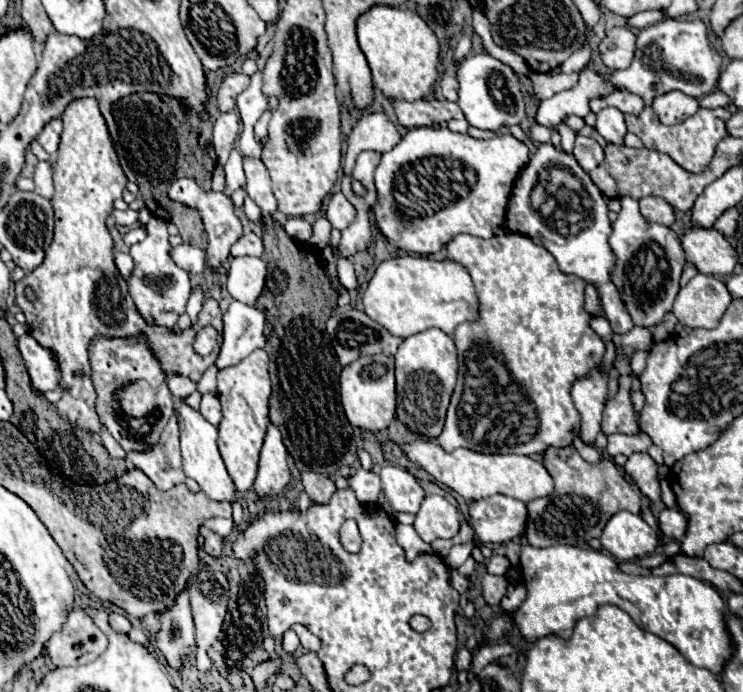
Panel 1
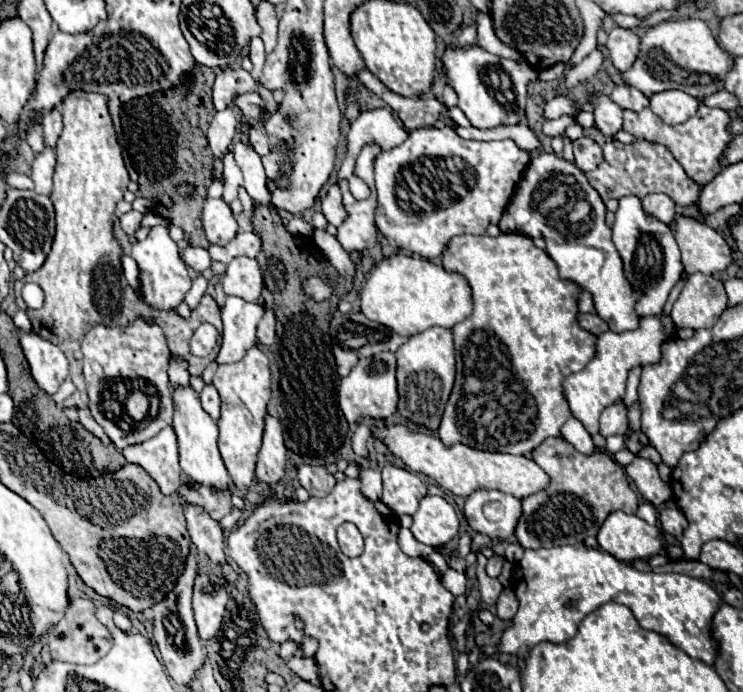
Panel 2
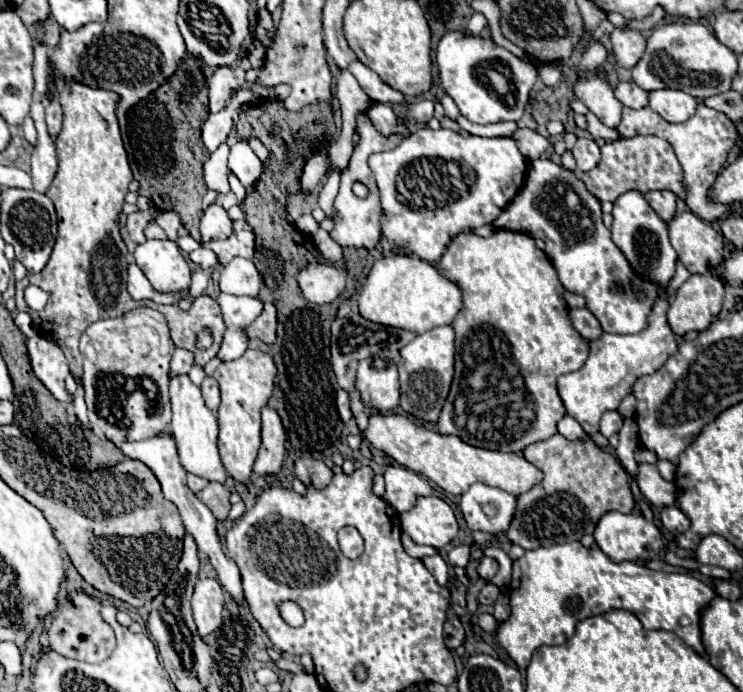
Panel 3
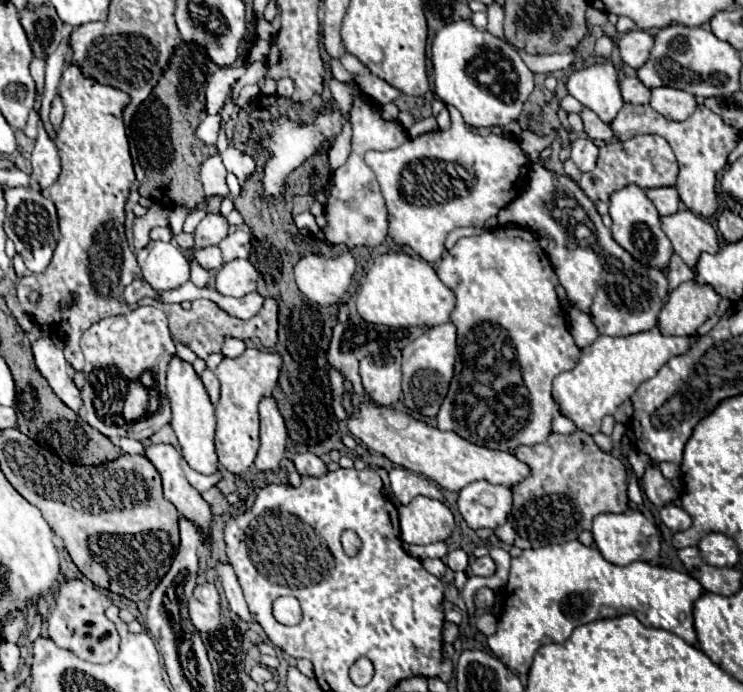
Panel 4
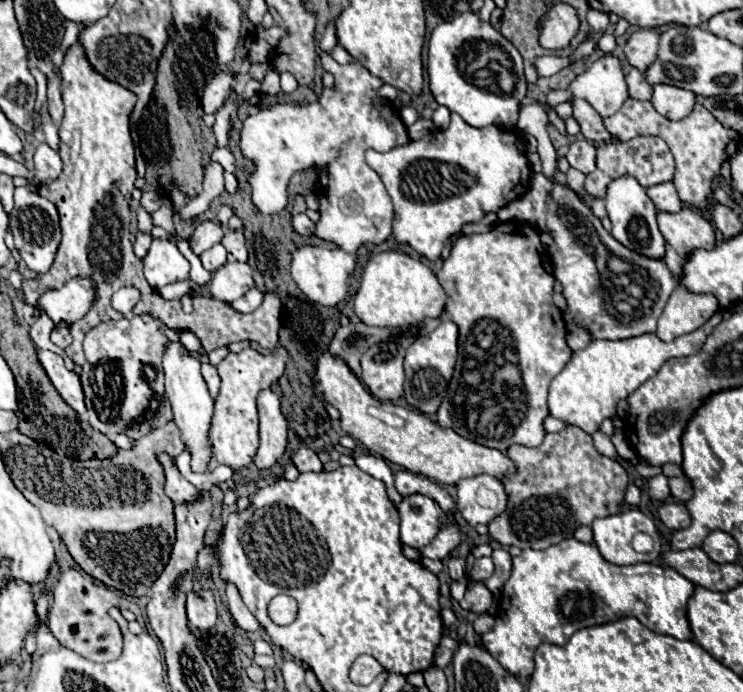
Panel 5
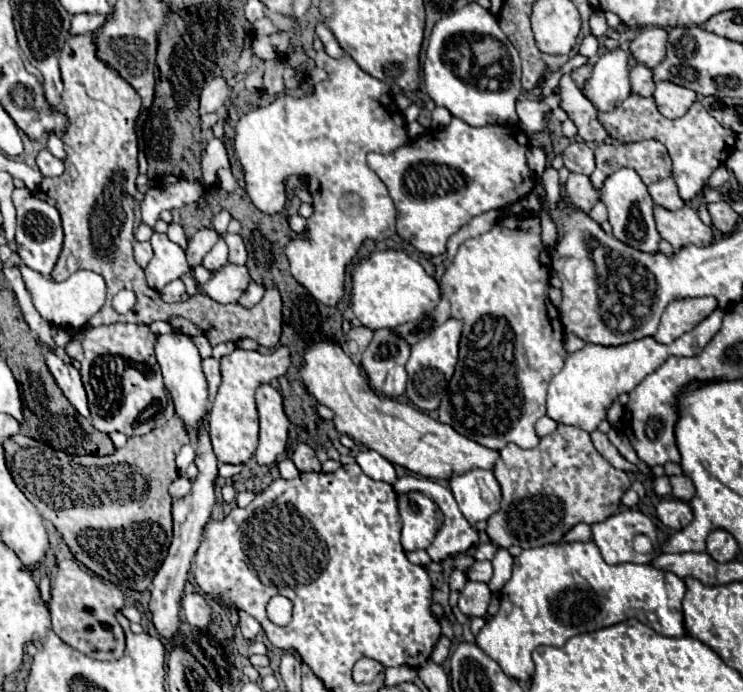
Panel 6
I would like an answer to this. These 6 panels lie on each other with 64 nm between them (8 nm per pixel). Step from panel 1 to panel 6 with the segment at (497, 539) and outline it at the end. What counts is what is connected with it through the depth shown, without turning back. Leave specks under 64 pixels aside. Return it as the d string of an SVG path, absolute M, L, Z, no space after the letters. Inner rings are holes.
M474 468L466 474L452 476L448 482L460 506L460 512L470 524L488 520L492 512L500 508L500 486L490 470Z

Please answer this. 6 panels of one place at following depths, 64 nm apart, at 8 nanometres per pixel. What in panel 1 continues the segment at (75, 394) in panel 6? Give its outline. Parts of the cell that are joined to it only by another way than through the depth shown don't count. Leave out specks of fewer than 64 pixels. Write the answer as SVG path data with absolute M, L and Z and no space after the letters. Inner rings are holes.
M24 334L18 338L18 348L22 352L22 358L26 362L28 374L32 378L32 386L40 392L48 392L58 388L62 370L60 362L54 356L52 350L38 344L38 340L32 334Z

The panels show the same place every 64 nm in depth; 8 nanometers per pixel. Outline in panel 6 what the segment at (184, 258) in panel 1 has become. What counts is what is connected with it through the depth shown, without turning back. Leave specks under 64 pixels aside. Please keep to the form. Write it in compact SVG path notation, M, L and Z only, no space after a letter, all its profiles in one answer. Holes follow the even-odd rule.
M218 240L218 242L214 244L214 248L206 254L202 266L208 268L210 272L216 272L216 270L220 270L224 264L228 264L228 246L224 244L224 240Z

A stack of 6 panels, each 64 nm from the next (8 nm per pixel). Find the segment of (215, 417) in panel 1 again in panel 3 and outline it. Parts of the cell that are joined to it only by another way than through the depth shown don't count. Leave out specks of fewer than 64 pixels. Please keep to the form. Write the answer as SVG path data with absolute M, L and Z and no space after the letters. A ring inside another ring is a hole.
M212 376L204 378L204 382L202 382L202 394L204 394L204 400L206 400L208 408L212 412L216 412L218 404L220 404L220 388L218 388L218 382Z

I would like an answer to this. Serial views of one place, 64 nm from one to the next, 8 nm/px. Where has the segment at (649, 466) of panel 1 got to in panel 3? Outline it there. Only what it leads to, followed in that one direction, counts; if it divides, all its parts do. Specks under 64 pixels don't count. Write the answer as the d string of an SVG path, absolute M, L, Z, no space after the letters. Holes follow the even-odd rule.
M642 464L638 466L638 488L640 492L656 506L672 506L676 502L676 486L674 482L668 482L660 476L656 464Z

